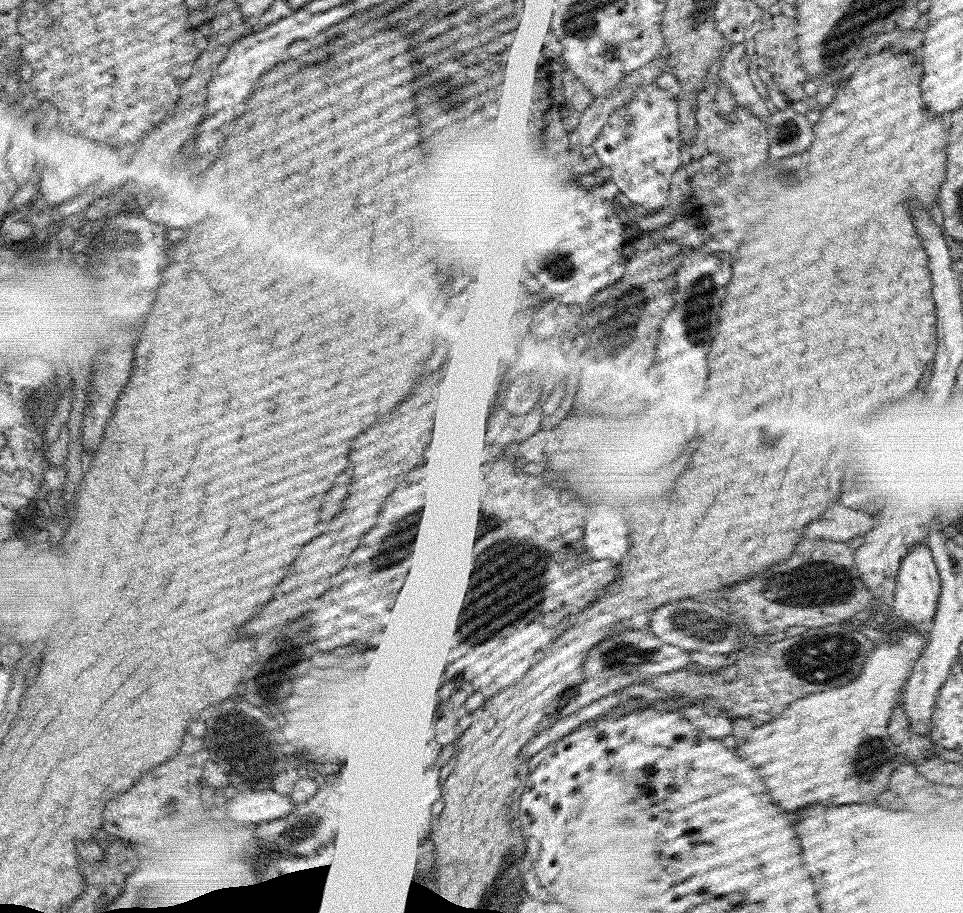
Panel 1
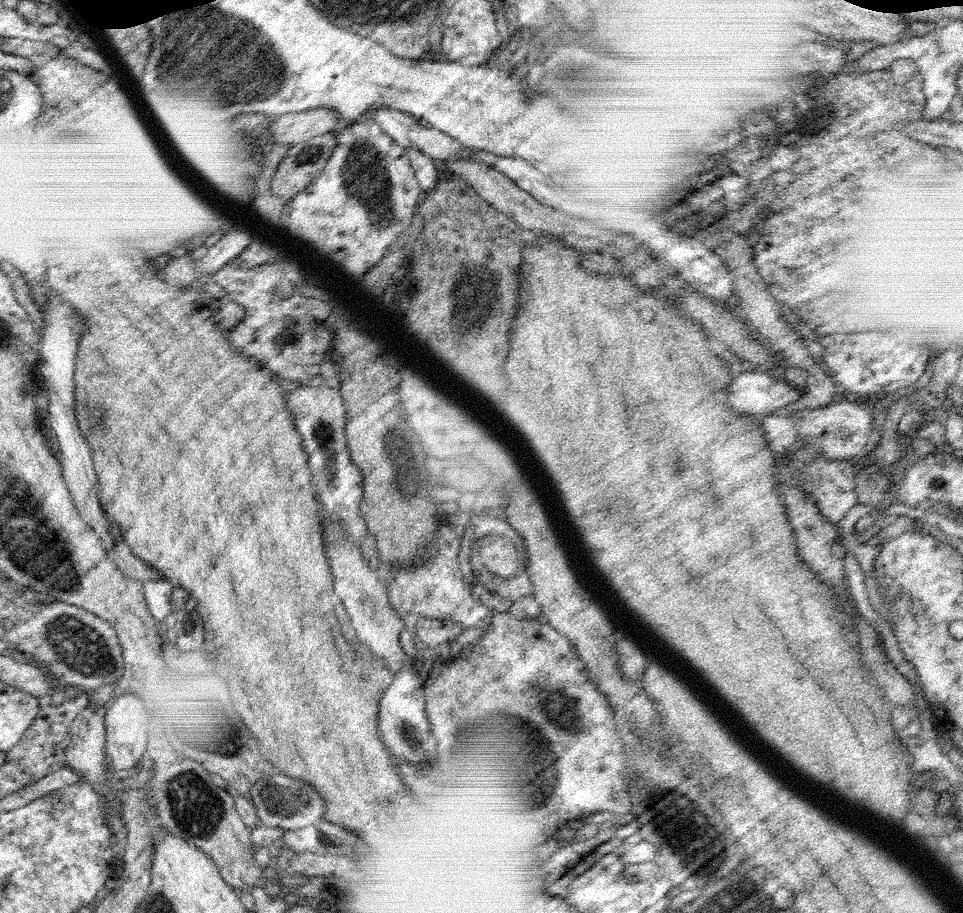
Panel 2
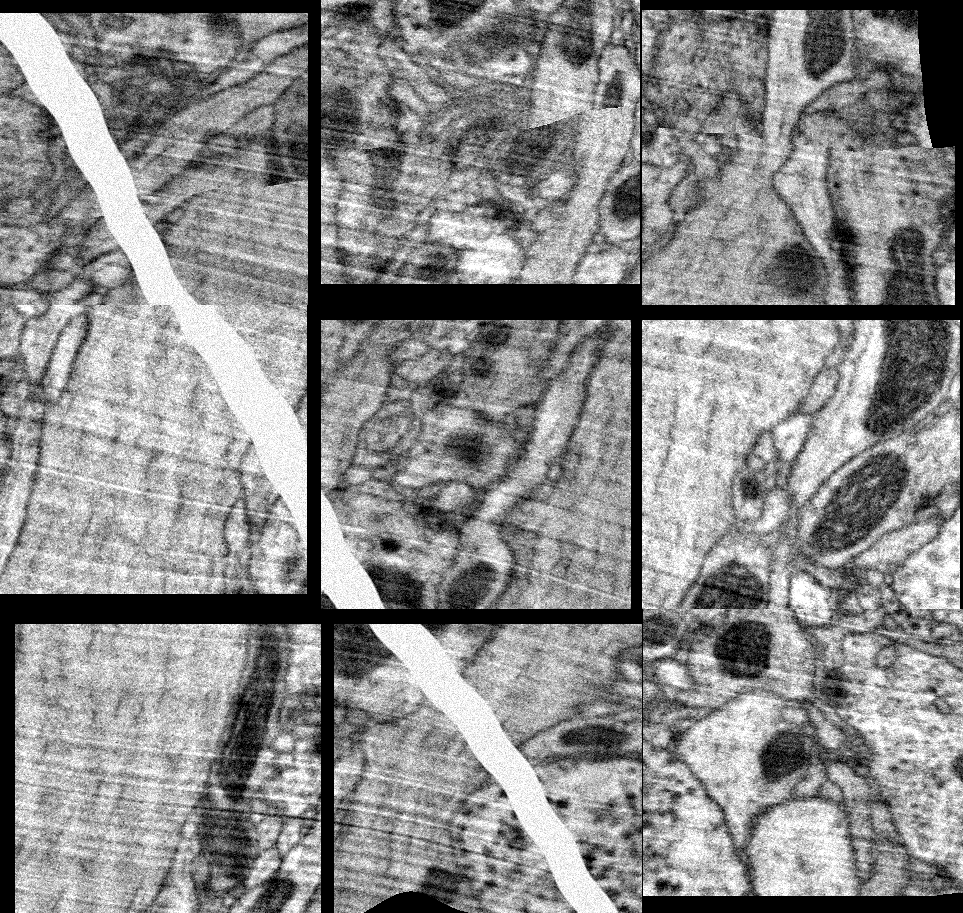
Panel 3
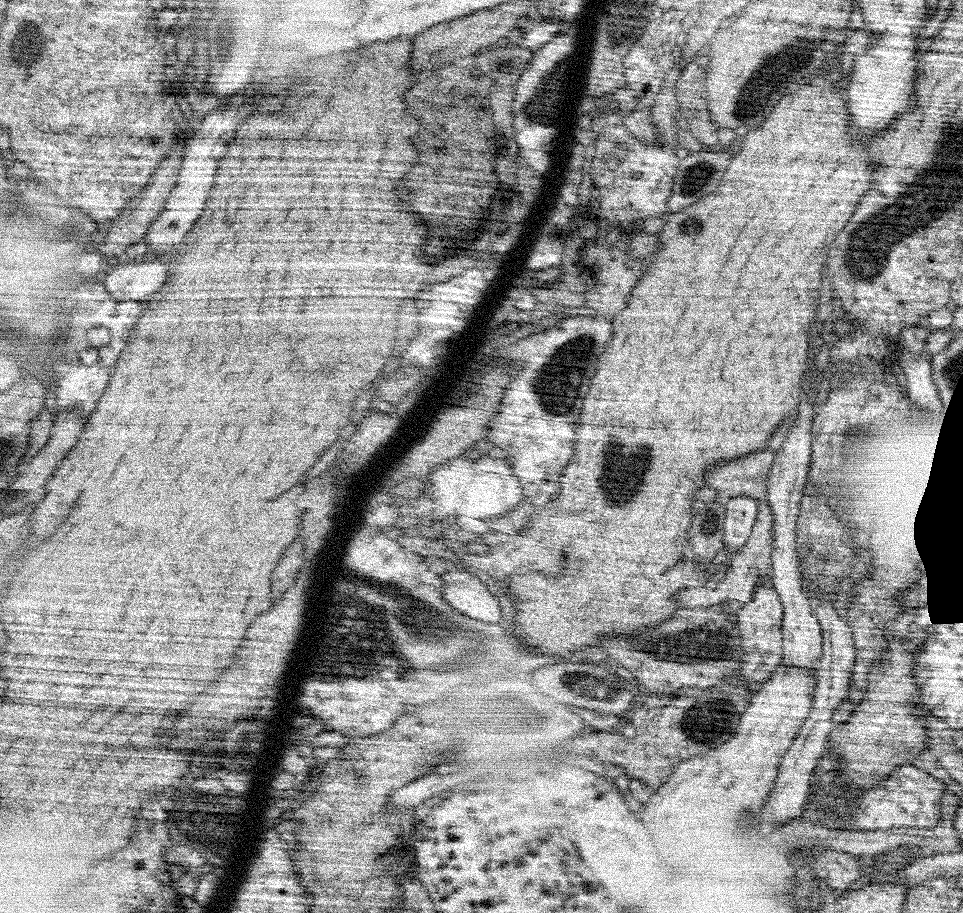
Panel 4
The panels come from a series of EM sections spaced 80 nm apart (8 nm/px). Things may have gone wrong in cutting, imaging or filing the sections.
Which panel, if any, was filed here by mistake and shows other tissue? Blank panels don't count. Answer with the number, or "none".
none

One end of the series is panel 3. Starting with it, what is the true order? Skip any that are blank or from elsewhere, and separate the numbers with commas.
3, 2, 1, 4

